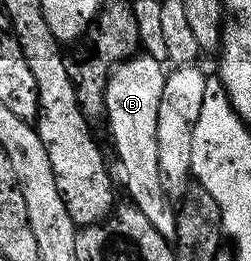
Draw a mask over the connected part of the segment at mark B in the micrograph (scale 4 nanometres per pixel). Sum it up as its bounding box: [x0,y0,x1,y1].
[104,51,178,239]

